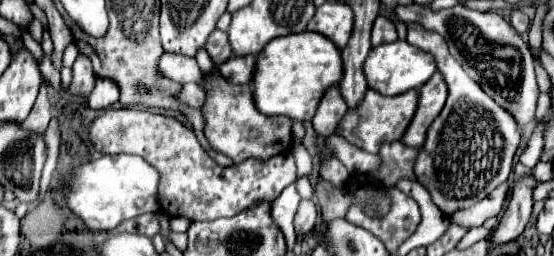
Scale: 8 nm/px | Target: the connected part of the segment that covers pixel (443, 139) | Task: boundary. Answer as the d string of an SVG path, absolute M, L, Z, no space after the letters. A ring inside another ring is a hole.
M406 24L406 30L406 40L412 46L436 58L438 72L448 84L446 106L428 128L414 172L418 182L432 194L434 204L444 214L452 214L470 208L474 202L486 198L498 184L508 180L512 158L520 144L520 128L510 112L502 110L470 76L466 76L462 66L450 56L446 40L442 40L438 32L426 32L420 24Z

